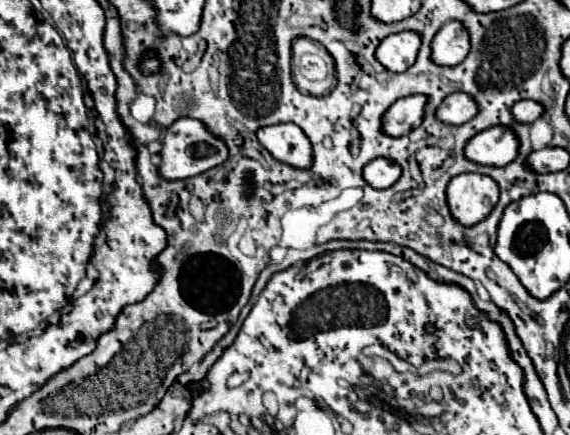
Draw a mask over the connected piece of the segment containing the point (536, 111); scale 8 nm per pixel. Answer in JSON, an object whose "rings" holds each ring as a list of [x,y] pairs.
{"rings":[[[517,101],[513,107],[511,107],[511,113],[513,113],[513,119],[515,121],[521,121],[521,123],[533,123],[535,119],[539,119],[543,115],[543,107],[537,103],[537,101]]]}

